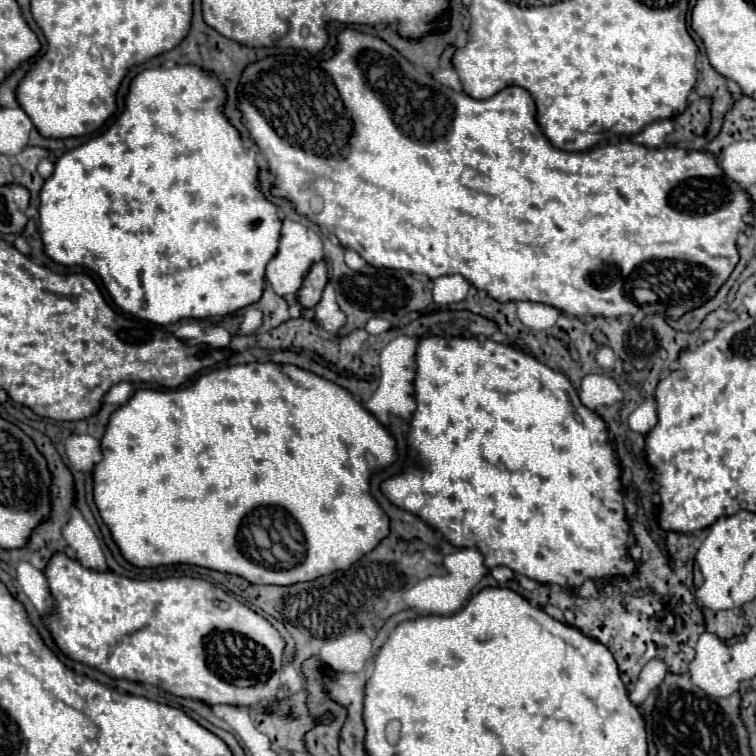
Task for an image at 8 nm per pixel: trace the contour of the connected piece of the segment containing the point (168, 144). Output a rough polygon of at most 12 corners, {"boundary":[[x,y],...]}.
{"boundary":[[196,65],[40,191],[44,251],[156,325],[256,303],[278,207]]}

